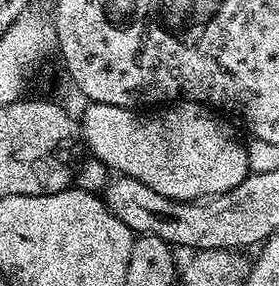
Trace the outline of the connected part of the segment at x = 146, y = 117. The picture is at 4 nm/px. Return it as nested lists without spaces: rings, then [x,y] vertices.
[[[182,101],[164,111],[138,111],[111,107],[107,103],[89,103],[84,107],[85,114],[79,117],[80,136],[89,144],[88,152],[108,165],[110,170],[147,183],[151,191],[159,192],[173,202],[194,202],[218,196],[239,186],[250,174],[246,142],[241,142],[233,134],[228,125],[230,122],[224,116],[195,101]]]

